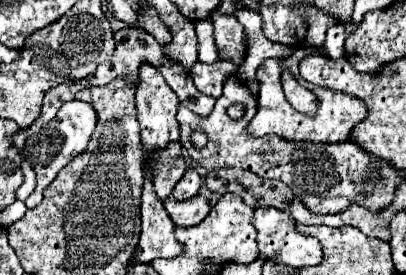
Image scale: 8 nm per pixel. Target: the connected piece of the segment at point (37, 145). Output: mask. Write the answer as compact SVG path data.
M71 100L71 102L63 104L63 108L59 108L57 116L49 124L45 124L37 134L33 134L25 140L23 156L37 174L37 188L25 200L27 208L35 208L43 200L43 190L55 180L57 172L63 166L67 166L77 154L81 154L85 150L93 130L95 130L95 110L91 108L91 104L81 102L81 100Z

